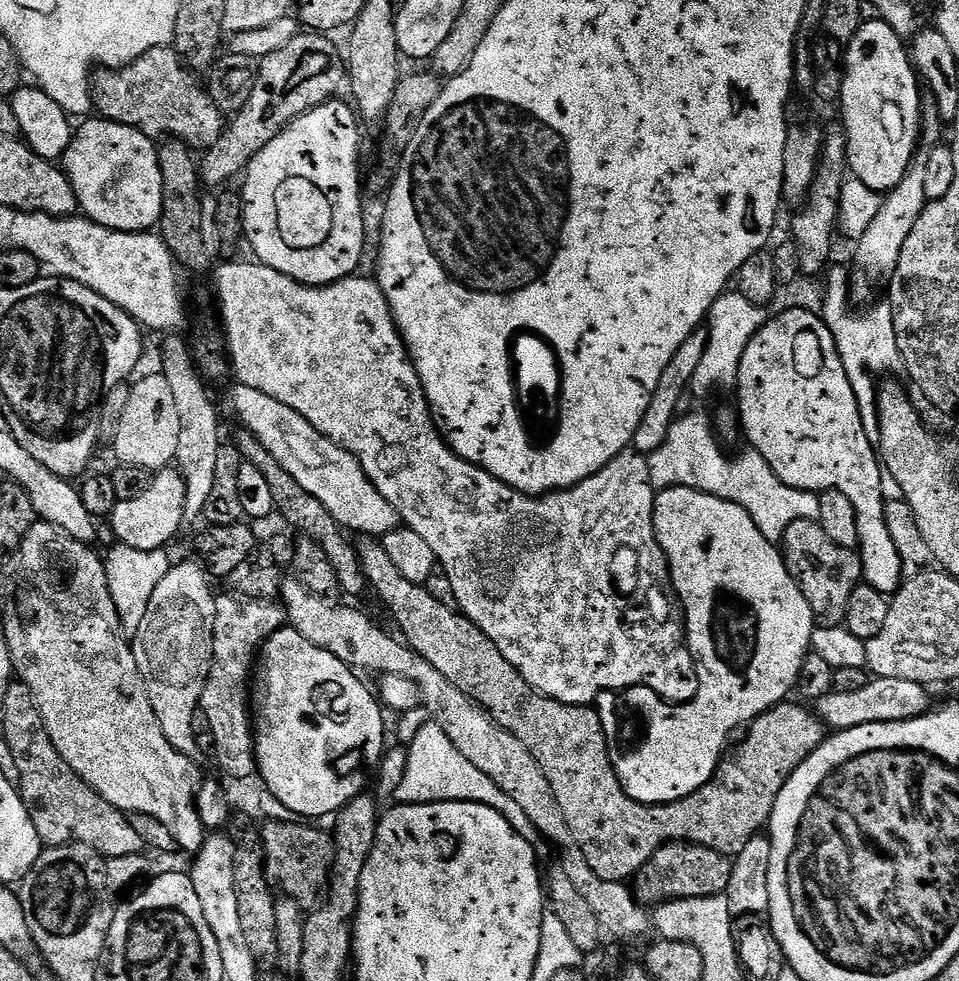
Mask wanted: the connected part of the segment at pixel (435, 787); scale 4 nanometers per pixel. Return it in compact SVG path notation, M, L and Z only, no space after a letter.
M429 722L418 730L416 736L411 737L410 743L408 761L404 764L400 785L396 788L396 804L437 804L447 800L485 804L498 810L498 814L502 814L506 822L510 822L510 826L514 826L514 830L522 834L522 838L526 838L526 842L534 846L541 843L540 832L532 825L530 818L522 814L522 806L518 806L518 802L514 802L510 794L490 782L490 778L486 778L486 774L482 774L478 766L471 764L467 758L462 758L458 746L454 746L450 738L446 738L446 730L442 730L442 726Z

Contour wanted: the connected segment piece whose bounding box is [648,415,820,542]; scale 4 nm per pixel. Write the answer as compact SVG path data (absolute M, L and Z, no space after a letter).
M683 416L672 421L666 442L648 456L653 489L693 488L734 502L754 518L754 526L758 526L764 537L773 542L783 541L786 530L794 522L818 521L820 498L817 493L803 492L783 484L778 474L770 470L766 458L755 450L742 453L740 460L731 460L720 449L717 429L709 417L707 420L704 416Z

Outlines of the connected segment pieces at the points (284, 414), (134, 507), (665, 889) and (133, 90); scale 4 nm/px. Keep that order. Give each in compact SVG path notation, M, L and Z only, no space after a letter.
M241 384L236 388L232 404L241 425L297 479L298 486L305 487L329 510L339 527L348 532L360 532L359 535L368 538L382 538L401 525L397 510L378 492L361 463L349 451L326 438L302 414L270 398L264 391L250 390Z
M175 467L161 468L150 482L150 490L139 498L120 500L114 506L110 523L117 541L134 550L164 550L168 543L180 532L180 527L186 524L186 482Z
M673 842L663 844L636 873L634 895L645 906L664 904L667 900L722 896L728 891L731 877L732 860L718 850L697 844Z
M165 46L142 54L125 68L97 71L90 95L95 111L103 119L136 128L143 136L172 137L192 150L205 150L223 134L226 116L212 101L207 87L192 76L193 69L177 56L175 47Z

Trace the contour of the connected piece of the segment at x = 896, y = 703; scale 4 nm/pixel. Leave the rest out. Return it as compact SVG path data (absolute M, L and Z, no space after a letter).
M906 678L869 679L862 690L853 690L850 694L838 694L835 690L821 700L815 701L814 708L825 725L832 730L843 730L867 724L889 724L912 720L929 711L929 689L918 682L906 682Z

